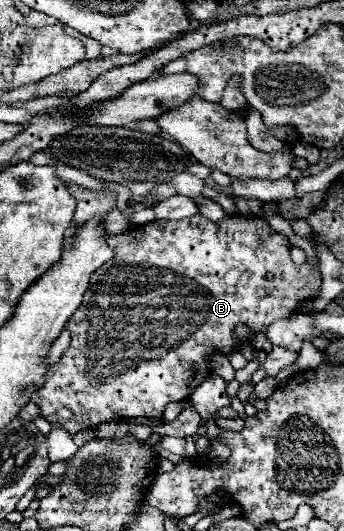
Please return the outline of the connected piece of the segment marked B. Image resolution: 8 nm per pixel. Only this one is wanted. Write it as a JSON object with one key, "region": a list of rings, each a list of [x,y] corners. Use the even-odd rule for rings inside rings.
{"region":[[[194,214],[190,218],[182,218],[182,220],[154,220],[148,222],[144,226],[134,226],[124,234],[118,236],[108,236],[106,238],[108,246],[114,250],[114,258],[110,262],[106,262],[104,266],[100,266],[92,278],[90,278],[90,288],[84,294],[84,300],[80,304],[80,308],[72,314],[72,318],[66,324],[66,330],[72,334],[72,346],[68,352],[62,354],[60,362],[50,366],[46,376],[44,376],[44,384],[32,394],[32,402],[36,402],[42,410],[42,416],[46,416],[46,420],[52,426],[64,426],[70,434],[76,434],[80,430],[88,430],[94,428],[102,422],[108,420],[120,420],[120,418],[136,418],[136,416],[148,416],[148,418],[162,418],[162,412],[166,408],[166,404],[170,402],[178,402],[178,400],[186,400],[192,396],[196,384],[200,384],[208,374],[206,374],[206,358],[212,352],[230,352],[234,346],[234,326],[236,324],[246,324],[250,326],[250,330],[254,332],[266,332],[266,328],[280,318],[290,316],[304,300],[312,300],[320,294],[320,286],[322,286],[322,274],[320,274],[320,266],[316,264],[294,264],[290,258],[290,242],[284,234],[278,234],[270,228],[266,218],[258,218],[258,216],[224,216],[218,222],[212,222],[208,218],[204,218],[202,214]]]}

